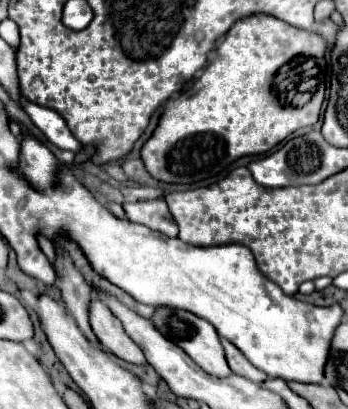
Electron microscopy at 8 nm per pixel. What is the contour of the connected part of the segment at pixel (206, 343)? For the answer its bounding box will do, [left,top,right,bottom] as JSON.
[153,308,231,376]

